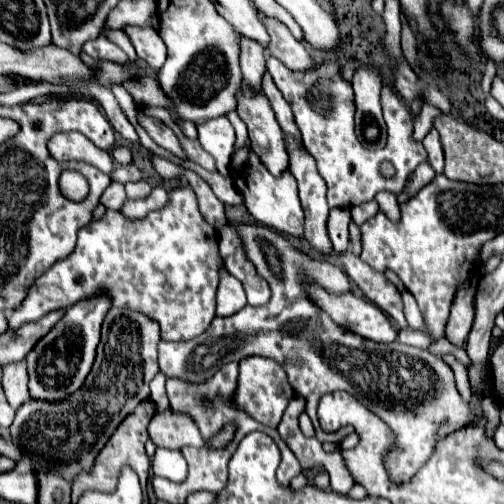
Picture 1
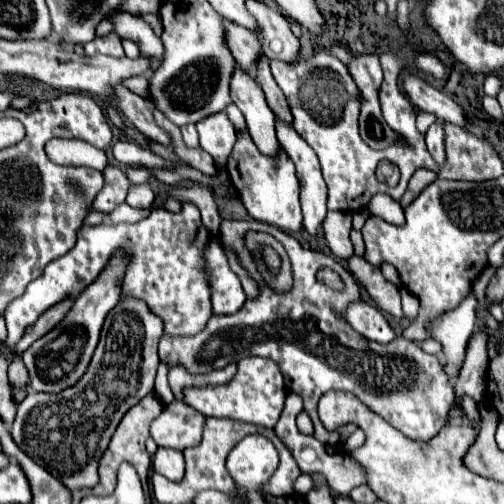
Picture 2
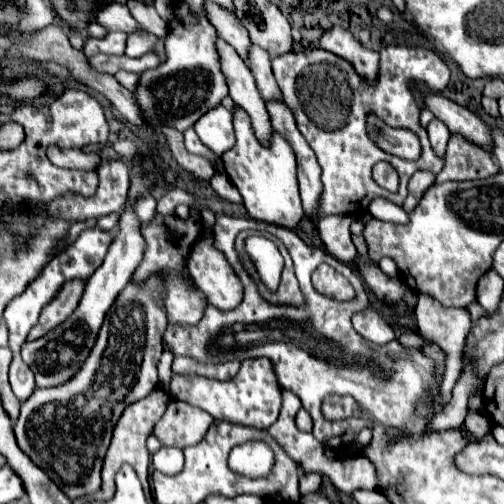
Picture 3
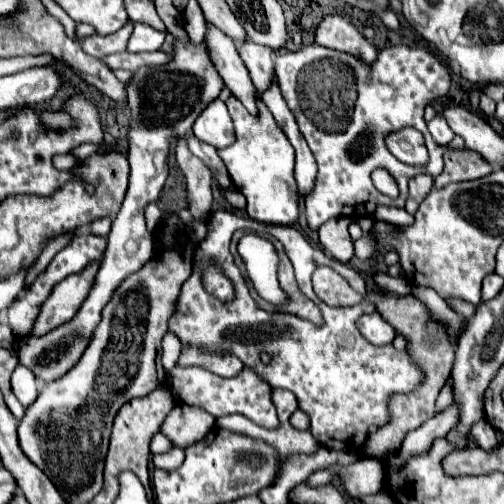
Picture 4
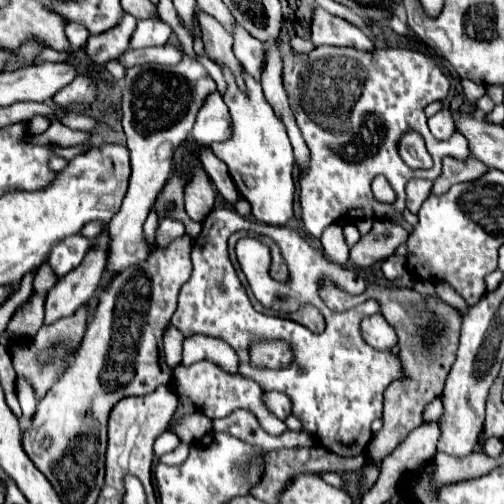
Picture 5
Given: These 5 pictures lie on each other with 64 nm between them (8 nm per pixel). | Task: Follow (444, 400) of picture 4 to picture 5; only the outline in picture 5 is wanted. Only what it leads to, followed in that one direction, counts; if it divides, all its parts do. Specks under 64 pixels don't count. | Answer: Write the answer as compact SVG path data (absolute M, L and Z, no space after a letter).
M436 398L434 402L430 402L430 404L428 404L428 408L426 408L426 412L424 412L424 422L430 422L430 420L438 420L438 418L442 416L442 412L444 412L442 400L440 400L440 398Z

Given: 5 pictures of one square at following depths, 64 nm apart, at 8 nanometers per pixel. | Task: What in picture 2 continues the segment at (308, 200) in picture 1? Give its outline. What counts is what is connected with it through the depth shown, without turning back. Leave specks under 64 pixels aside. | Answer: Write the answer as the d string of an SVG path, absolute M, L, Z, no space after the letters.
M276 120L276 134L278 142L282 144L284 152L296 166L296 176L300 180L300 202L304 212L304 228L308 234L316 236L322 228L324 216L326 216L326 184L320 172L318 158L312 148L300 138L300 134L284 124L282 120Z

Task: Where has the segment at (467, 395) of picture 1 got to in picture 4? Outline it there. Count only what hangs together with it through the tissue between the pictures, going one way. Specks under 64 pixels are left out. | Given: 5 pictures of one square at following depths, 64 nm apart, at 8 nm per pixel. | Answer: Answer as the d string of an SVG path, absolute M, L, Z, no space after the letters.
M486 418L476 422L472 426L472 438L478 442L478 446L484 446L486 450L490 450L492 446L498 446L498 440L496 440L496 434L494 434L494 428L488 426Z

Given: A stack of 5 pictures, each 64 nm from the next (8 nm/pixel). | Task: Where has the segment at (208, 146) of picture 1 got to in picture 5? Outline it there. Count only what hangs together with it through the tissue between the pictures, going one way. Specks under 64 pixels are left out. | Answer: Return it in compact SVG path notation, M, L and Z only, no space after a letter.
M220 92L210 94L206 98L206 102L202 104L202 108L196 116L192 136L198 144L204 144L204 146L210 146L214 142L224 142L232 136L230 114L228 114L228 108L226 108Z

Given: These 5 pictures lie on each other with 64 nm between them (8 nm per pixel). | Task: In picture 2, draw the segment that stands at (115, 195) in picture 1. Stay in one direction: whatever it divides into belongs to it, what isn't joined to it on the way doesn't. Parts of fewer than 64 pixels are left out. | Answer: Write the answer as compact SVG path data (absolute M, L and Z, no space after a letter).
M108 166L104 170L104 178L106 178L106 184L100 190L100 194L96 196L92 210L100 210L104 214L110 214L116 206L120 206L124 202L130 182L128 182L126 174L116 166Z

